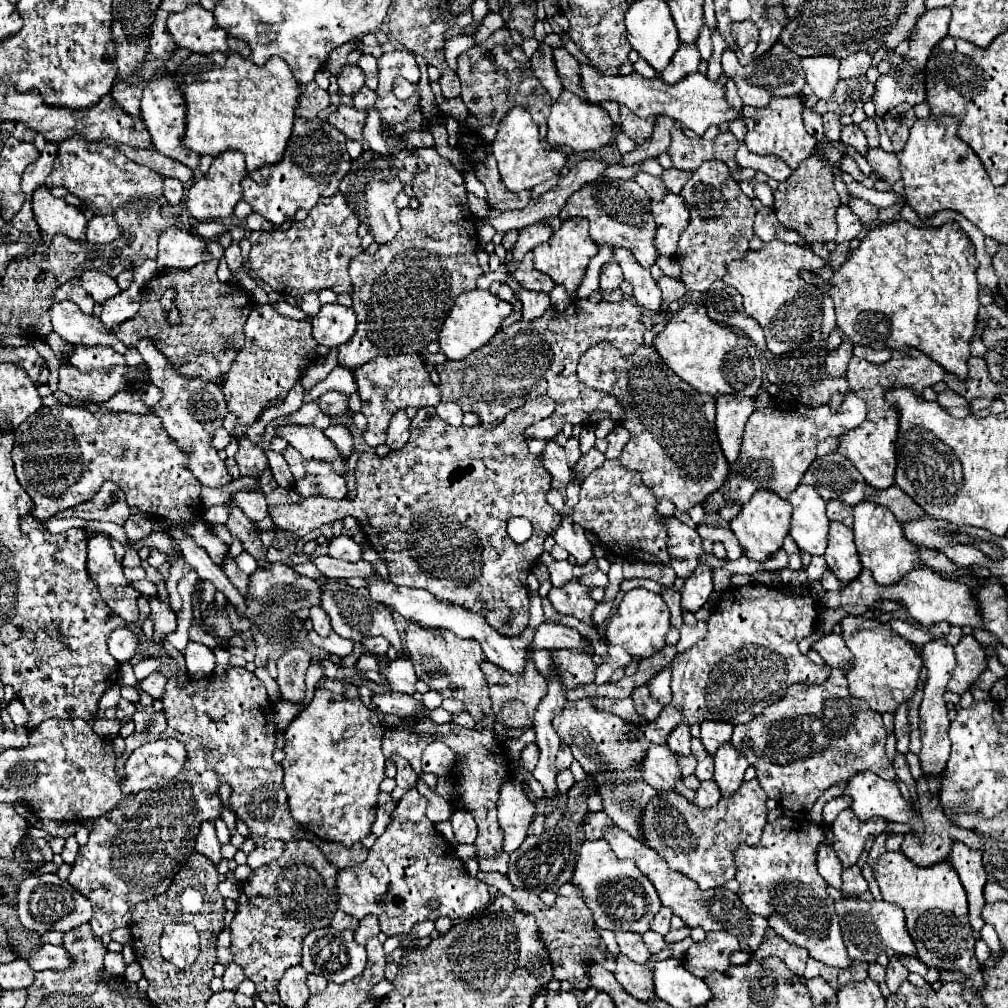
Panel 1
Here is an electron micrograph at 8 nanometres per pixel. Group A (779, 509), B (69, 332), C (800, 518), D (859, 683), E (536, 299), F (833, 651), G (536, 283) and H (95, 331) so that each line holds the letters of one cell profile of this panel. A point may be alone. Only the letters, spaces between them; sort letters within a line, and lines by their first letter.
A
B H
C
D
E
F
G

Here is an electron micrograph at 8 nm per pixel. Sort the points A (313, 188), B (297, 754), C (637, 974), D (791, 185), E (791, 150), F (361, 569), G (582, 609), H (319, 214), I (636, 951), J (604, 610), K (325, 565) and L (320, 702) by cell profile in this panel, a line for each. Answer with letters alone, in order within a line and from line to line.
A
B L
C
D
E
F K
G
H
I
J

